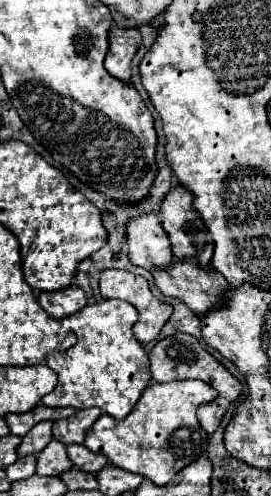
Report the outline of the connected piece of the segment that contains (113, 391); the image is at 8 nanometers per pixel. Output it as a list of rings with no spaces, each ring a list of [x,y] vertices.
[[[103,300],[59,320],[65,332],[77,336],[77,344],[65,352],[51,352],[47,356],[47,366],[57,374],[57,384],[43,398],[43,404],[51,408],[73,406],[77,410],[97,406],[117,420],[125,418],[151,378],[145,348],[131,330],[135,322],[137,310],[125,300]]]

